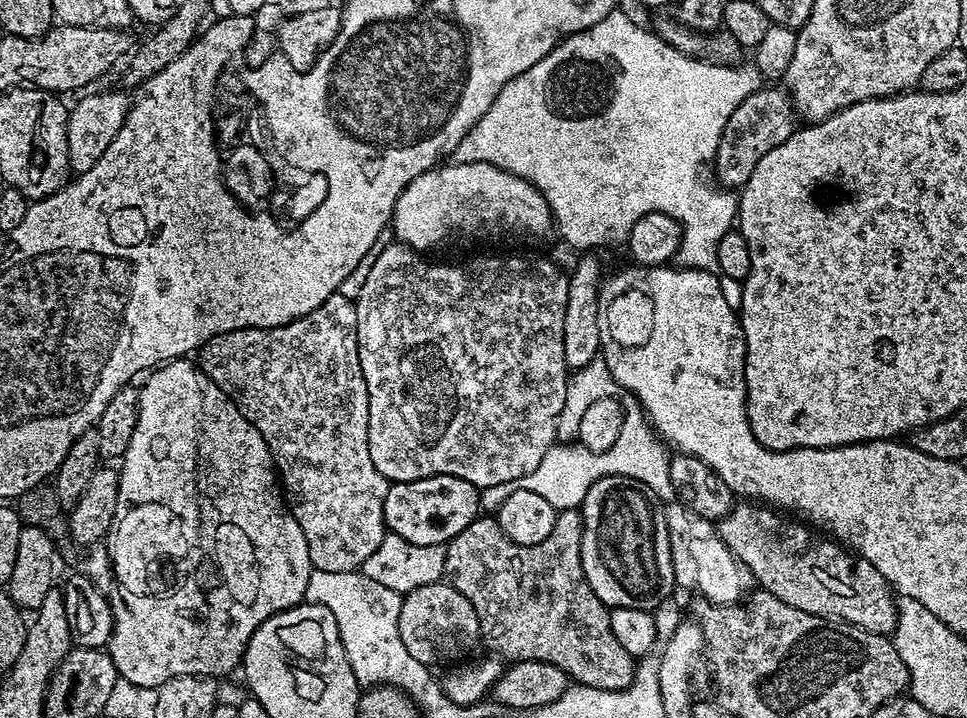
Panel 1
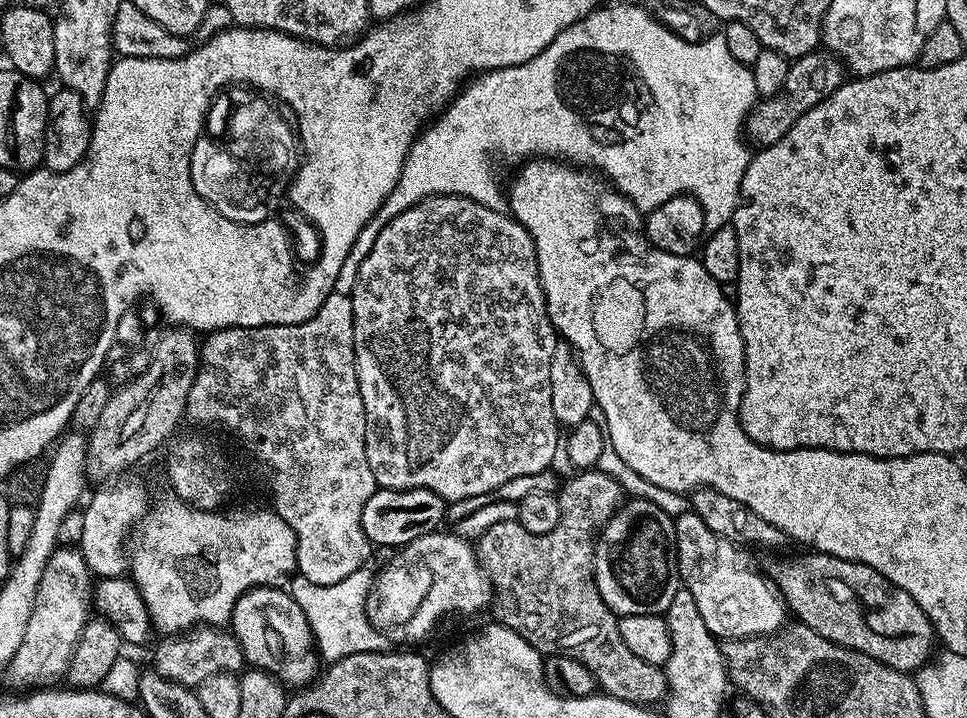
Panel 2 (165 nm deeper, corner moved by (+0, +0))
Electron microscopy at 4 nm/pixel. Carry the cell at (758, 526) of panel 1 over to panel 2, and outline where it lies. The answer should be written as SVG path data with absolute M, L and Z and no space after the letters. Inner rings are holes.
M804 550L801 556L784 556L781 560L772 560L768 564L766 576L774 585L775 591L782 597L787 611L792 612L797 621L810 626L818 634L822 634L833 644L844 648L853 648L859 652L878 658L886 666L899 672L915 673L920 665L929 657L928 650L934 641L934 624L923 612L914 598L906 594L887 580L878 570L865 564L856 564L852 560L844 560L841 556L831 556L823 550Z

